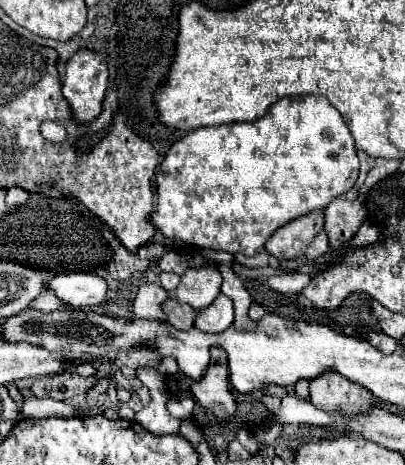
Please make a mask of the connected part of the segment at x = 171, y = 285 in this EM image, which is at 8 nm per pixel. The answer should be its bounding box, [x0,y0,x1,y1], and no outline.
[158,271,180,291]

